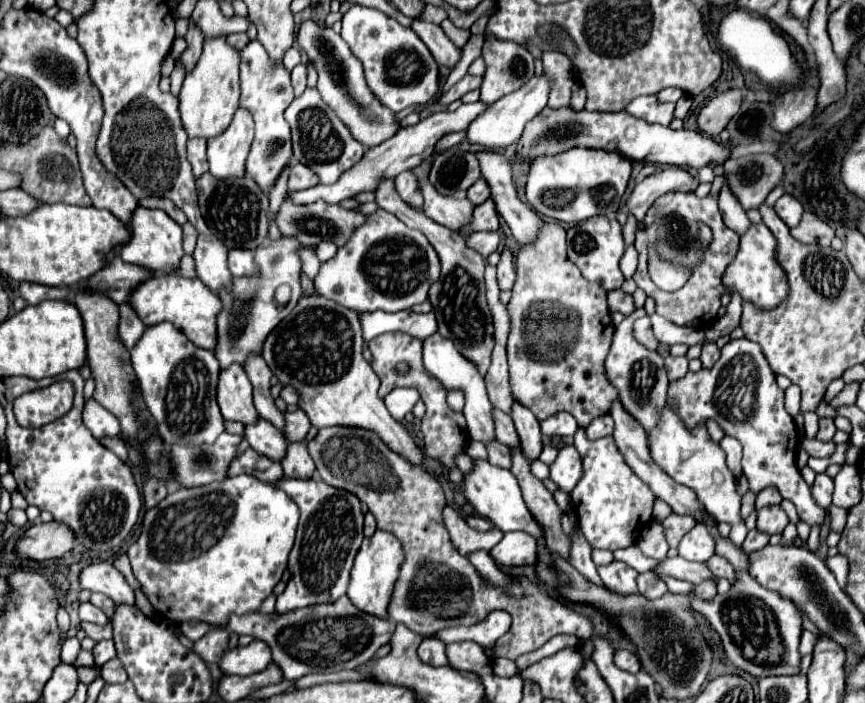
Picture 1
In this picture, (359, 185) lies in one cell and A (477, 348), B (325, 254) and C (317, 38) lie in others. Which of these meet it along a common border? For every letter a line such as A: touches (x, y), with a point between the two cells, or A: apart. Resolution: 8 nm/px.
A: touches (381, 178)
B: apart
C: touches (383, 140)

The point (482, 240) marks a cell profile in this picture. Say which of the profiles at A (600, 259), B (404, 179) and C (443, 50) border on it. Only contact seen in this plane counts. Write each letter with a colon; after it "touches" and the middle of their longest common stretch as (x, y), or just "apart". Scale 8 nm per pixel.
A: apart
B: apart
C: apart

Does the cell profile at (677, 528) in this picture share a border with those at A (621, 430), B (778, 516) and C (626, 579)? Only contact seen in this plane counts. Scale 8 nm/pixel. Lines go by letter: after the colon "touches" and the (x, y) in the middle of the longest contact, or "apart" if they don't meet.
A: touches (686, 514)
B: apart
C: apart

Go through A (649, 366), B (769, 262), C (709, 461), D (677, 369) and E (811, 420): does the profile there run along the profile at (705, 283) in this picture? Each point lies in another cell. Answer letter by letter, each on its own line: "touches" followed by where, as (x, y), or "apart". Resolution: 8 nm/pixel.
A: apart
B: touches (727, 266)
C: apart
D: apart
E: apart

